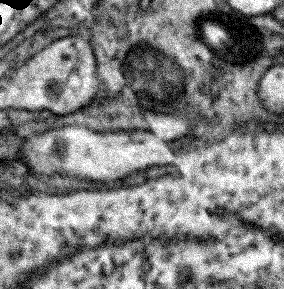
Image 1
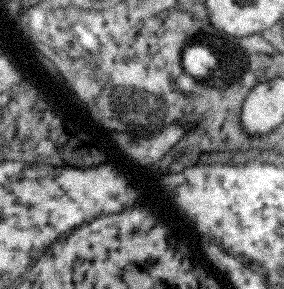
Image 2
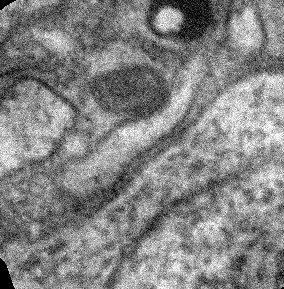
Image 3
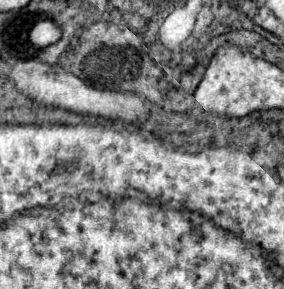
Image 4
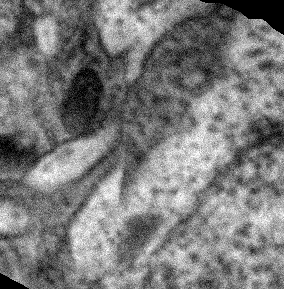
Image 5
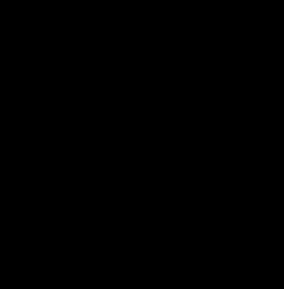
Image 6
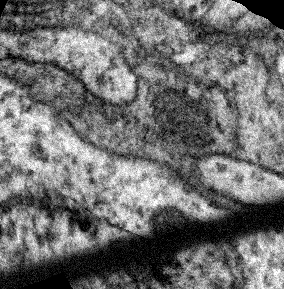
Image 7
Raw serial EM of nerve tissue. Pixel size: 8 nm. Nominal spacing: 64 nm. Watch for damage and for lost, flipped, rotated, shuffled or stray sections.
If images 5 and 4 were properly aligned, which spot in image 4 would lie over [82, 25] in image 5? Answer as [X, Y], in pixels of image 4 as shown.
[198, 58]

